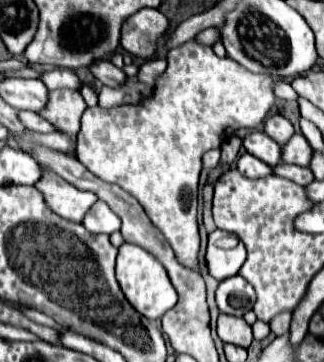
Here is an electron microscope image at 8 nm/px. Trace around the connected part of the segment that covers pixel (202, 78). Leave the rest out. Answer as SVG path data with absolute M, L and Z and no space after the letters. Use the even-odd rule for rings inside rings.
M187 41L183 43L181 47L177 49L171 49L169 53L169 65L167 69L163 71L163 75L159 75L159 79L155 79L155 91L147 97L141 97L139 103L135 105L119 105L115 109L103 109L103 107L89 107L81 119L81 131L77 135L77 159L91 171L95 173L97 177L101 177L103 181L109 181L109 183L115 183L119 187L123 187L127 193L135 195L135 199L143 205L145 213L149 215L149 219L159 227L159 231L165 235L165 239L169 241L169 245L173 247L179 263L191 267L193 271L199 271L197 269L197 255L199 255L199 231L197 231L197 183L199 183L199 173L201 173L201 157L203 153L207 153L209 149L217 149L223 139L231 137L233 131L237 129L255 129L267 115L269 111L273 109L275 105L275 93L273 93L273 85L277 81L281 81L281 77L277 75L255 75L251 71L247 71L245 67L241 67L239 63L233 63L233 59L219 59L211 47L205 47L205 45L199 45L195 41Z

